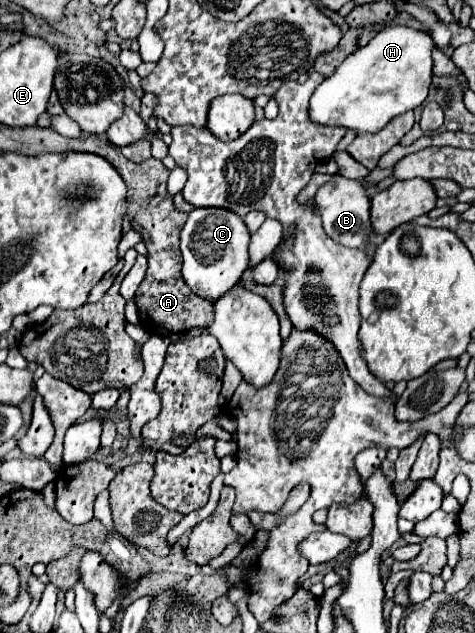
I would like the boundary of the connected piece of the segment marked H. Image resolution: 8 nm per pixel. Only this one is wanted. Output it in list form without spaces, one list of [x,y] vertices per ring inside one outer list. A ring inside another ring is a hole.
[[[388,25],[382,29],[366,47],[356,49],[344,63],[334,71],[332,77],[326,77],[310,97],[310,121],[318,125],[334,125],[352,129],[356,135],[360,133],[378,133],[384,129],[394,117],[414,111],[428,97],[430,81],[432,81],[432,53],[434,41],[428,33],[414,31],[404,25]]]

